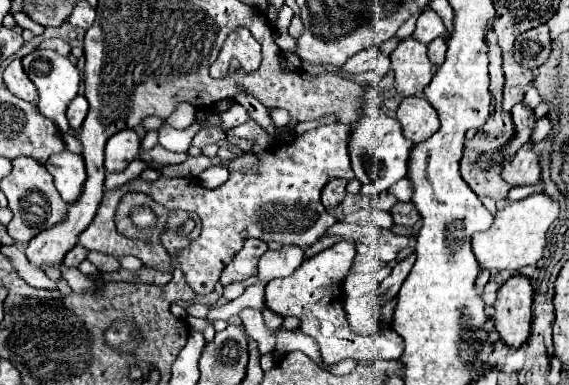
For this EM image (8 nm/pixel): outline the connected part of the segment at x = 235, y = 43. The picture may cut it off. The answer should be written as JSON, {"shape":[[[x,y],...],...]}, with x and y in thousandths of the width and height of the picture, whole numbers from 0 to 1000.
{"shape":[[[417,73],[395,104],[395,119],[385,135],[385,151],[371,171],[374,203],[395,203],[406,182],[406,161],[417,161],[427,187],[448,187],[459,166],[459,117],[438,78]]]}

